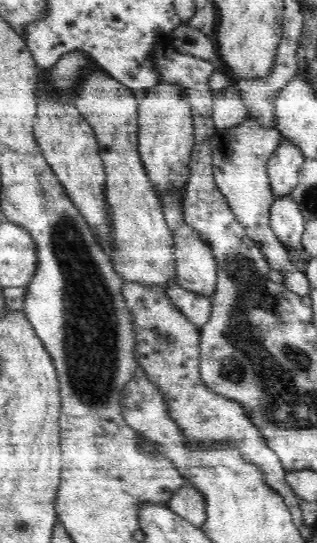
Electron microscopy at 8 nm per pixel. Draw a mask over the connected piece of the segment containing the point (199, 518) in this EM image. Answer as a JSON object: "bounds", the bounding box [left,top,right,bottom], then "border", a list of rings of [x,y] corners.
{"bounds":[168,484,206,527],"border":[[[190,484],[175,490],[168,500],[168,507],[178,516],[185,518],[194,526],[201,527],[206,520],[206,501],[204,494]]]}

